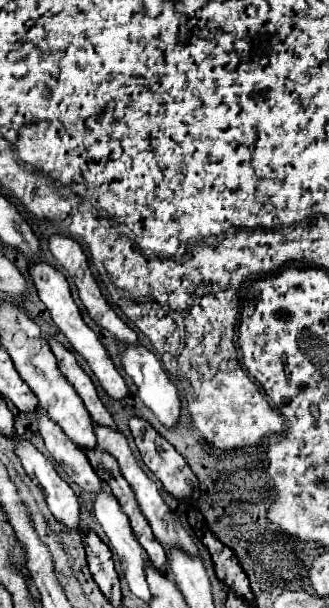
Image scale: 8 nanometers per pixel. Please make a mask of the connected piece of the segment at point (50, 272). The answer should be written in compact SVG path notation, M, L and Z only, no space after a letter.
M46 262L28 264L28 272L30 272L32 282L34 282L36 290L38 290L40 300L42 300L42 302L46 304L46 308L50 310L52 320L54 320L56 326L66 334L66 338L70 340L72 348L74 348L78 354L82 354L82 356L86 358L86 362L90 364L92 372L94 372L96 378L100 380L102 388L106 390L106 394L112 396L112 398L116 398L116 400L124 398L126 392L128 392L128 390L126 390L126 384L124 384L122 376L118 374L118 370L114 368L114 364L112 364L110 356L106 354L106 348L100 344L98 336L96 336L96 334L84 324L84 320L82 320L82 316L80 316L80 310L78 310L78 306L76 306L74 300L72 300L72 294L70 294L68 282L66 282L66 278L62 276L62 272L58 272L54 266L50 266L50 264L46 264Z

